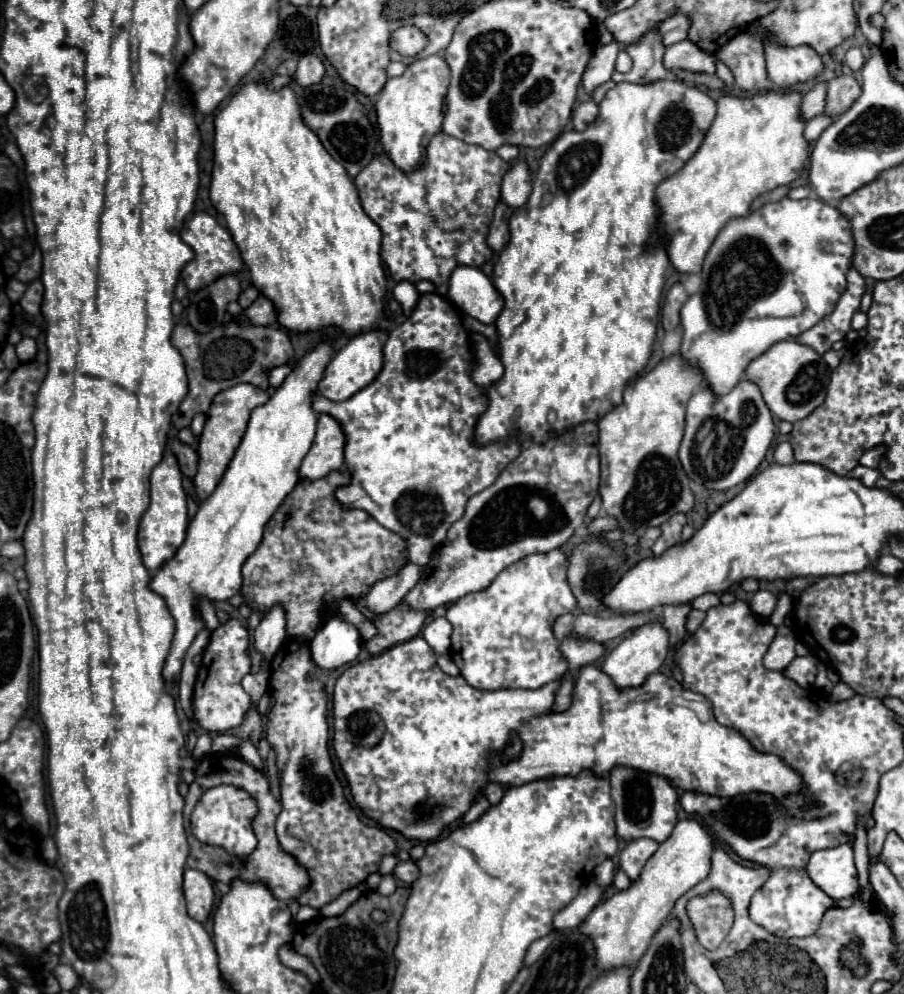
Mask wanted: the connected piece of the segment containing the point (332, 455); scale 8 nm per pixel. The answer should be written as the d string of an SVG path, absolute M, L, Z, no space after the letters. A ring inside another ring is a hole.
M318 416L318 430L310 452L300 466L302 480L320 480L344 464L344 434L340 424L328 416Z

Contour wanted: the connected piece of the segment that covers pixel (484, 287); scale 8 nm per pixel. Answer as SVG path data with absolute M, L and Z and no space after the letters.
M458 266L452 272L446 296L462 312L470 314L482 324L494 324L504 306L504 300L496 292L490 278L472 266Z

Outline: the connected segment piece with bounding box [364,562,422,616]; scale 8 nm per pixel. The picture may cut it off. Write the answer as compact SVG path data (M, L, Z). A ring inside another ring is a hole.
M408 562L398 574L376 582L376 586L372 586L372 590L364 598L366 610L376 616L390 612L394 606L400 604L404 594L408 594L408 590L412 590L412 586L420 580L420 574L422 570Z

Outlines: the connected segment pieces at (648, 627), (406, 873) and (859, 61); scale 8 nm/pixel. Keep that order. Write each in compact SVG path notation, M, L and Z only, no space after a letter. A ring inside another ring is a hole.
M656 620L656 622L650 622L650 624L644 624L640 628L636 628L630 636L626 636L608 656L606 660L602 662L600 670L604 674L610 676L610 680L614 682L614 686L618 690L626 690L626 688L632 688L632 686L640 686L644 684L644 680L658 672L660 664L664 662L666 654L668 654L668 632L664 630L662 622Z
M402 862L402 864L398 864L394 868L394 876L400 878L402 882L406 882L406 884L412 884L412 882L418 880L420 870L418 870L418 866L414 862Z
M850 48L848 52L846 52L846 64L856 72L856 70L860 70L862 68L862 64L864 64L864 52L860 50L860 48Z

